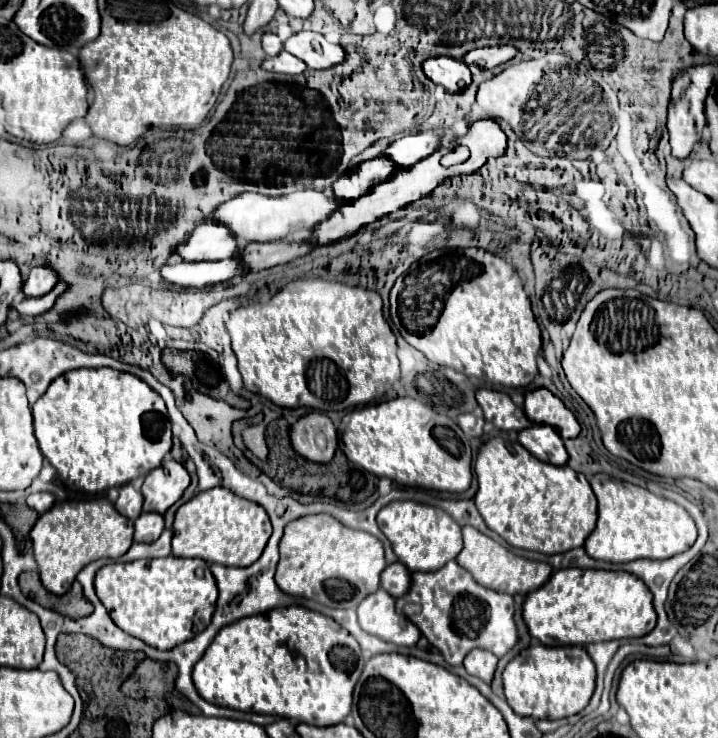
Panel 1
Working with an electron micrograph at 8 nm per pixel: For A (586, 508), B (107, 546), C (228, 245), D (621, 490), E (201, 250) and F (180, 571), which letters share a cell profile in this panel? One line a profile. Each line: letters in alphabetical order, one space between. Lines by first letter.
A
B
C E
D
F

